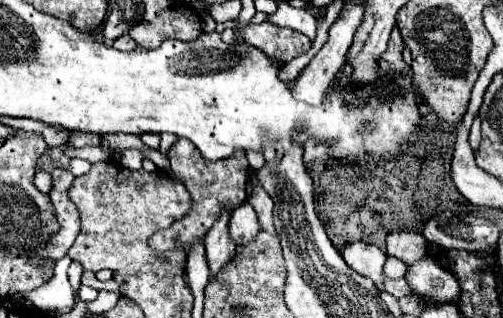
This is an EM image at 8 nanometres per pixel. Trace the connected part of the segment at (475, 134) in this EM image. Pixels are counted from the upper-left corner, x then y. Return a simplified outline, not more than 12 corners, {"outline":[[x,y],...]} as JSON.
{"outline":[[474,118],[468,141],[474,151],[481,142],[481,119]]}

